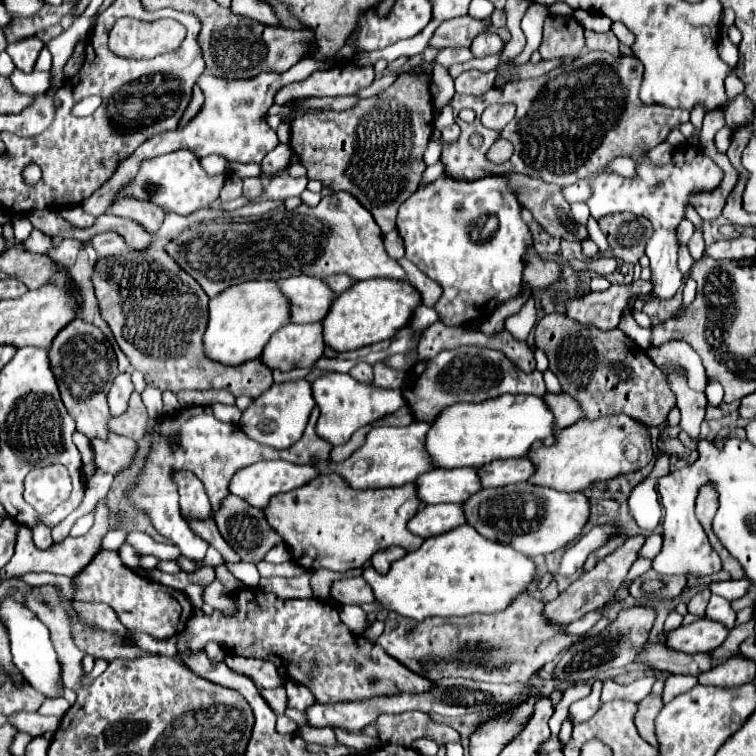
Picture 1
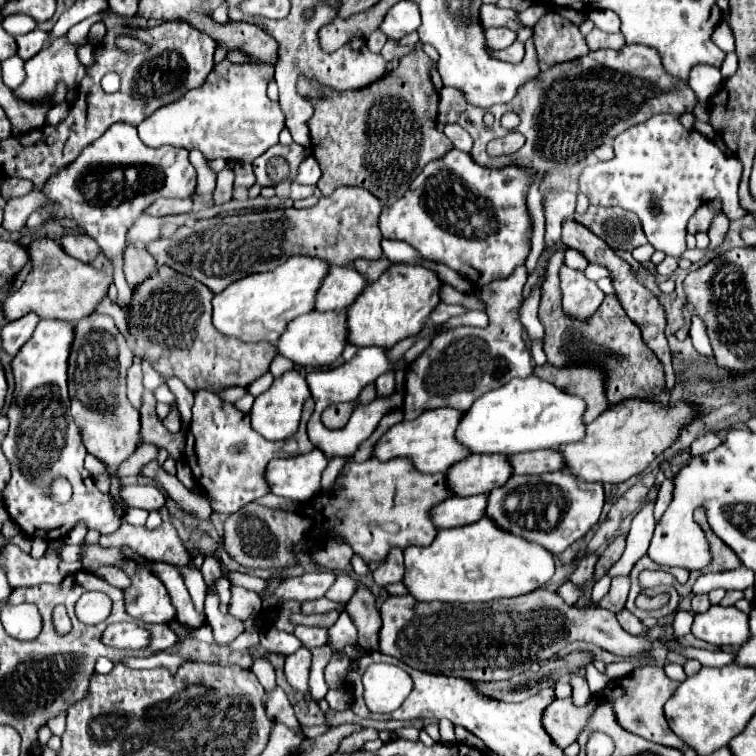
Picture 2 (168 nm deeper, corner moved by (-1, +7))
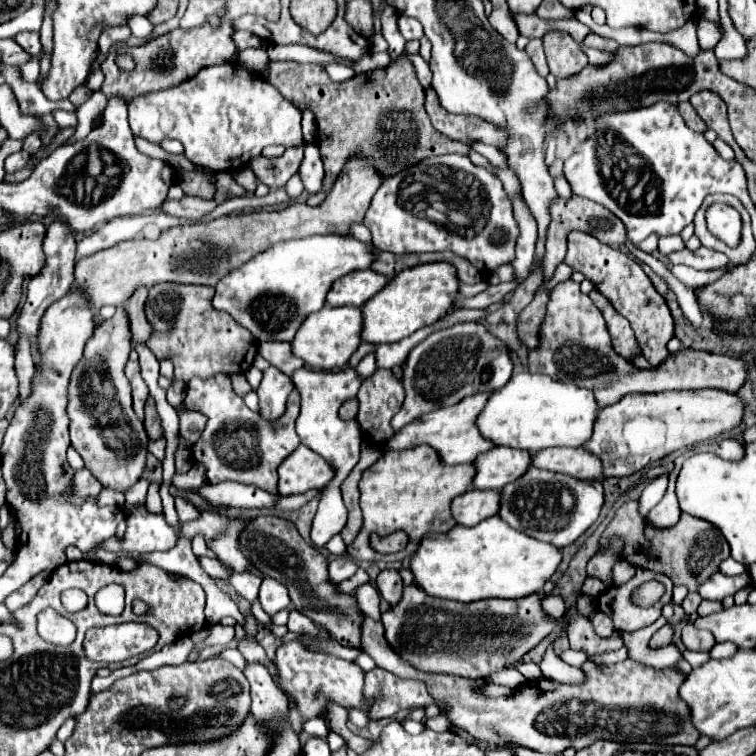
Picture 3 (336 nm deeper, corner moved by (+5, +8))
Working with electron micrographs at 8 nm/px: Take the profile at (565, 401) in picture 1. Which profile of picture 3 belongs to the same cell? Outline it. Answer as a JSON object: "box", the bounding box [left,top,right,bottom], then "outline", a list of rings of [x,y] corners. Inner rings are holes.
{"box":[528,279,754,409],"outline":[[[566,279],[566,281],[558,283],[558,287],[552,289],[548,313],[546,313],[546,319],[542,323],[542,347],[532,349],[528,355],[530,373],[544,373],[544,375],[552,377],[554,381],[574,383],[578,387],[586,387],[586,389],[594,391],[594,399],[598,399],[600,409],[618,403],[626,393],[658,393],[658,391],[668,391],[668,389],[702,389],[702,387],[738,393],[742,389],[742,385],[748,381],[748,367],[752,363],[754,363],[754,359],[750,359],[750,355],[744,355],[742,359],[734,359],[728,355],[714,355],[714,353],[706,353],[706,351],[680,349],[676,355],[670,355],[656,369],[650,369],[650,371],[636,369],[630,361],[626,361],[624,357],[614,353],[602,313],[590,301],[590,297],[580,291],[580,285],[574,283],[572,279]]]}

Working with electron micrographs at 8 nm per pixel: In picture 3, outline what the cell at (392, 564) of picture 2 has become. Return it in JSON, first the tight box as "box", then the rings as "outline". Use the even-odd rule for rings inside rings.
{"box":[376,567,402,605],"outline":[[[390,567],[390,569],[382,569],[378,573],[378,579],[376,579],[376,587],[380,591],[380,595],[390,603],[390,605],[396,605],[398,599],[402,597],[402,577],[400,577],[400,571]]]}

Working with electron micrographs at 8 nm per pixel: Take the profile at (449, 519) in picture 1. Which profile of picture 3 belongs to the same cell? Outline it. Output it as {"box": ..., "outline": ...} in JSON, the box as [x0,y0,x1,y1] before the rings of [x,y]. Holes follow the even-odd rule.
{"box":[452,489,500,527],"outline":[[[470,489],[452,501],[452,515],[458,525],[472,527],[472,525],[496,515],[498,501],[500,501],[498,491]]]}

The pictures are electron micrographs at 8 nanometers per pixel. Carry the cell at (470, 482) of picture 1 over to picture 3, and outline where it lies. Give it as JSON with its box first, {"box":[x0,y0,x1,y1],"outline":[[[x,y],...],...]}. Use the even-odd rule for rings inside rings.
{"box":[472,447,530,489],"outline":[[[494,447],[474,459],[476,475],[472,485],[478,489],[502,489],[530,467],[530,453],[510,447]]]}

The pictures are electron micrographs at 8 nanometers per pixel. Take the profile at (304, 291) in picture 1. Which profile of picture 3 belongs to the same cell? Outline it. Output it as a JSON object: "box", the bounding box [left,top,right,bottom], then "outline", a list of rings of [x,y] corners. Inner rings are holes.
{"box":[326,269,386,307],"outline":[[[372,269],[366,271],[352,271],[350,275],[344,275],[330,287],[330,295],[326,295],[326,303],[330,307],[362,307],[370,297],[374,297],[382,285],[386,285],[386,277],[374,273]]]}

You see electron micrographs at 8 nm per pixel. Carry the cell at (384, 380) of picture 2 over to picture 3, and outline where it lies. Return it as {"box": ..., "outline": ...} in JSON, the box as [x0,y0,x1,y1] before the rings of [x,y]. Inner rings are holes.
{"box":[356,369,404,445],"outline":[[[376,369],[374,375],[364,379],[358,391],[360,411],[356,421],[364,437],[374,445],[384,445],[384,441],[394,433],[390,419],[400,411],[404,401],[402,381],[392,375],[390,369]]]}

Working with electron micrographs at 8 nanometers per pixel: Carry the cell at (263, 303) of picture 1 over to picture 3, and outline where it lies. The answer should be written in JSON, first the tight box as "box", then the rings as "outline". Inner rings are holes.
{"box":[212,235,374,341],"outline":[[[314,235],[276,243],[256,255],[250,263],[234,269],[216,285],[212,305],[226,311],[238,325],[248,329],[258,341],[292,341],[300,323],[326,303],[330,285],[356,269],[366,269],[374,261],[370,245],[354,237]]]}

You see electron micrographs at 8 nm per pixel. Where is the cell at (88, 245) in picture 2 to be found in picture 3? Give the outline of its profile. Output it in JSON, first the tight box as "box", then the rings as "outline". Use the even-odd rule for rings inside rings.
{"box":[16,219,76,397],"outline":[[[56,219],[52,221],[52,225],[46,231],[46,239],[44,239],[44,253],[46,253],[46,267],[42,269],[42,273],[38,277],[34,277],[28,283],[28,293],[26,293],[26,301],[22,305],[22,309],[18,311],[18,319],[16,319],[16,331],[18,331],[18,341],[16,341],[16,375],[20,381],[20,397],[28,397],[30,395],[30,383],[32,383],[32,375],[34,375],[34,361],[30,355],[30,339],[38,333],[40,327],[40,319],[44,315],[44,311],[58,299],[62,299],[72,281],[74,281],[74,263],[76,263],[76,239],[74,233],[70,231],[70,227]]]}

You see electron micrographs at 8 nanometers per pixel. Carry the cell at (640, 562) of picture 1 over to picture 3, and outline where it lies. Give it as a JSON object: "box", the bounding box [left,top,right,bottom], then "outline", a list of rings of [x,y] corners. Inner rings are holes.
{"box":[576,594,596,617],"outline":[[[585,594],[578,596],[576,601],[576,607],[578,609],[578,613],[589,617],[589,614],[591,614],[596,607],[594,601],[595,601],[594,598],[587,596]]]}

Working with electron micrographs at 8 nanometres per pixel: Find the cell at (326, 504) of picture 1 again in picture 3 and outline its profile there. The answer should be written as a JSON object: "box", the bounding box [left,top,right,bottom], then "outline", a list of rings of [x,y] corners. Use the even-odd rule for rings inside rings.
{"box":[350,445,474,563],"outline":[[[420,445],[408,451],[384,453],[374,467],[366,469],[360,479],[360,507],[364,513],[364,525],[350,545],[350,557],[360,563],[392,563],[410,557],[422,535],[426,533],[446,533],[456,521],[450,515],[450,501],[462,495],[472,485],[474,465],[454,465],[448,467],[440,461],[432,447]],[[394,531],[408,533],[408,545],[396,555],[382,555],[370,547],[370,535],[390,535]]]}

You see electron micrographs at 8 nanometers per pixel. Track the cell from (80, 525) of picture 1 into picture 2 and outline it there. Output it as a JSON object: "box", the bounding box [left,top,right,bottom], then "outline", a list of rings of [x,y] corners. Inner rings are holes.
{"box":[64,524,87,545],"outline":[[[77,524],[76,528],[64,538],[64,542],[69,545],[79,545],[87,534],[86,527],[84,524]]]}

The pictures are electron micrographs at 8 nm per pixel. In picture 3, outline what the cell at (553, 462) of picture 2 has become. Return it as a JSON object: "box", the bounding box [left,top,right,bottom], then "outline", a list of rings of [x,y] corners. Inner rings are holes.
{"box":[532,447,604,479],"outline":[[[552,447],[546,451],[538,451],[532,455],[532,465],[576,479],[604,479],[600,461],[588,451],[584,451],[584,447]]]}

